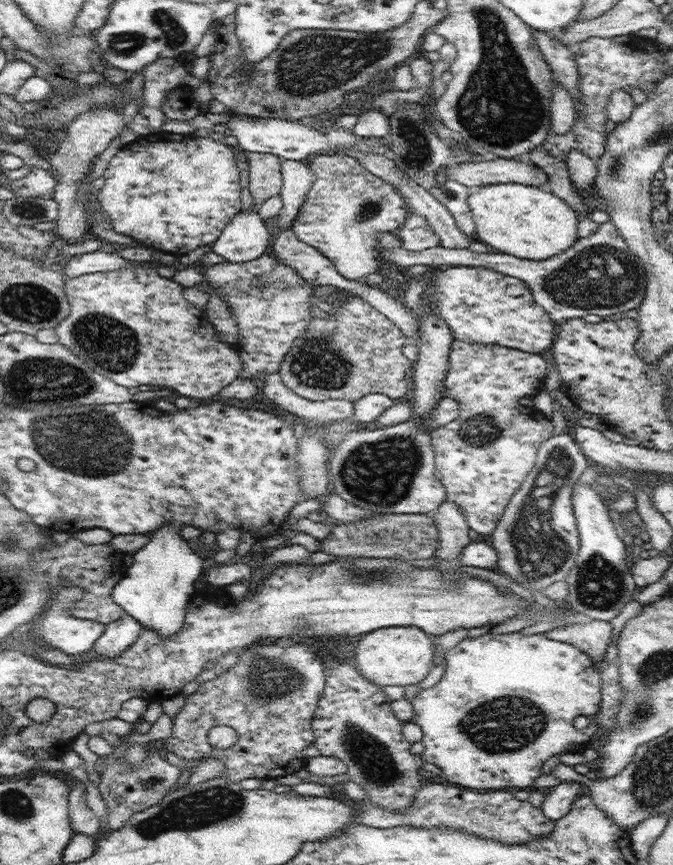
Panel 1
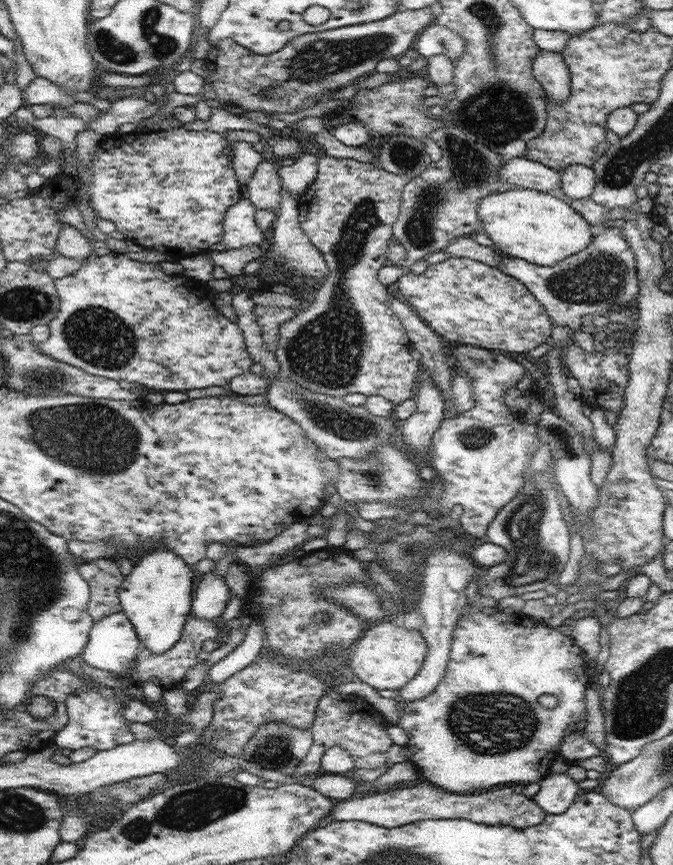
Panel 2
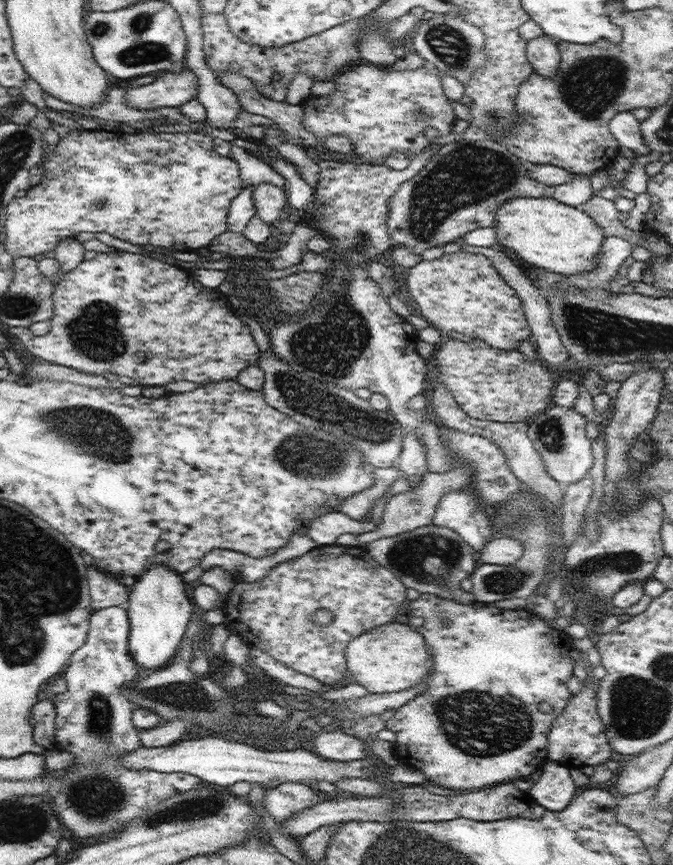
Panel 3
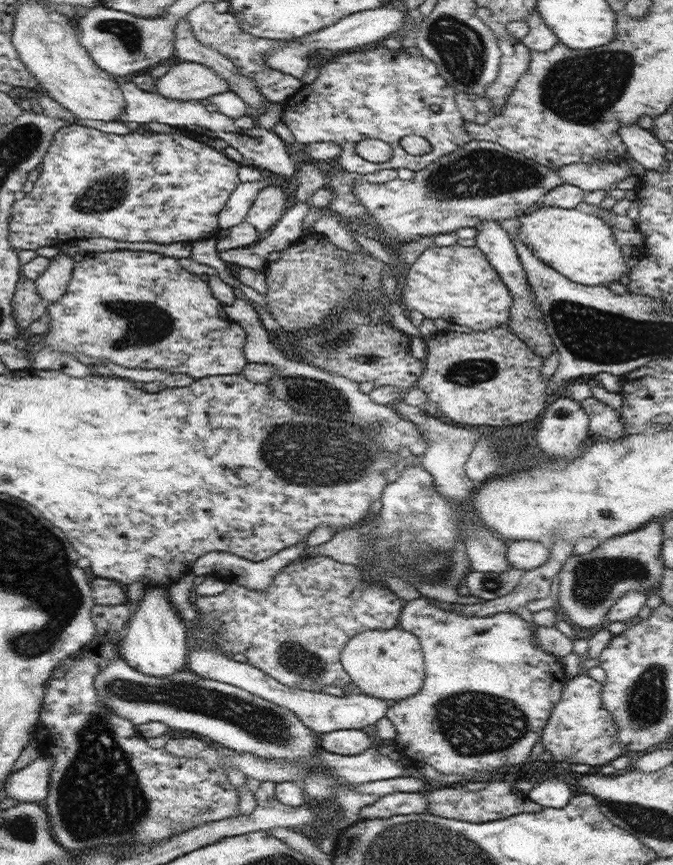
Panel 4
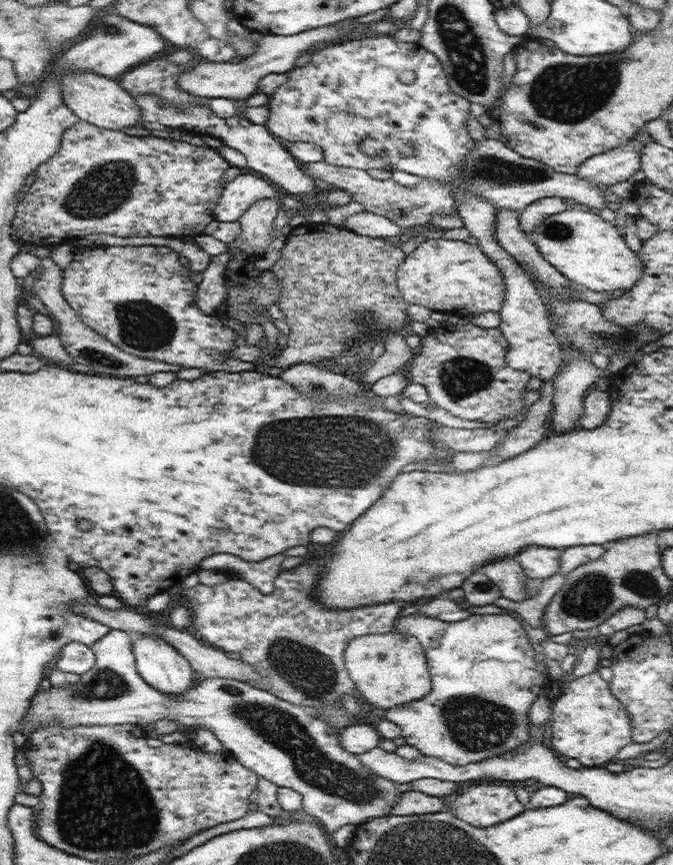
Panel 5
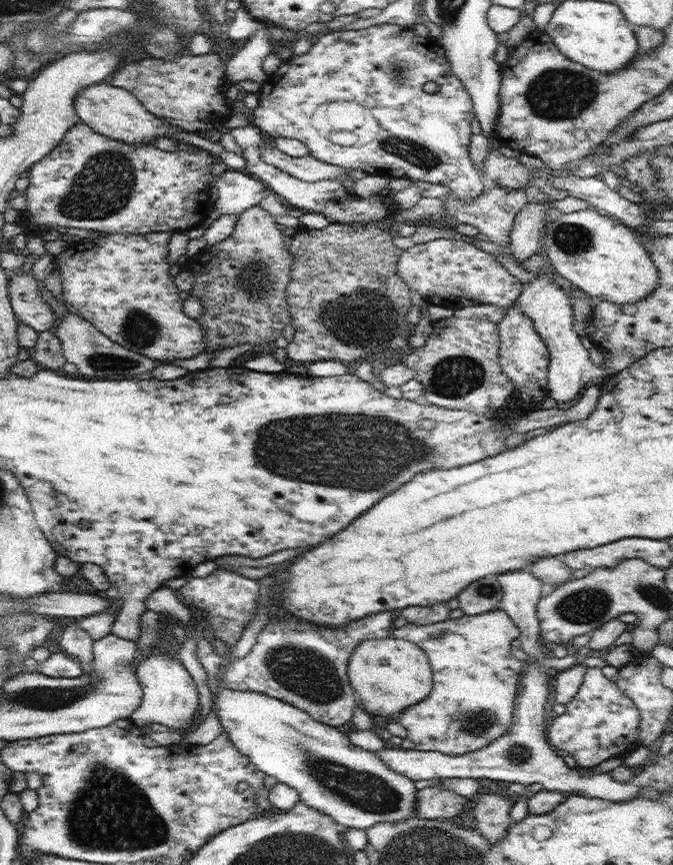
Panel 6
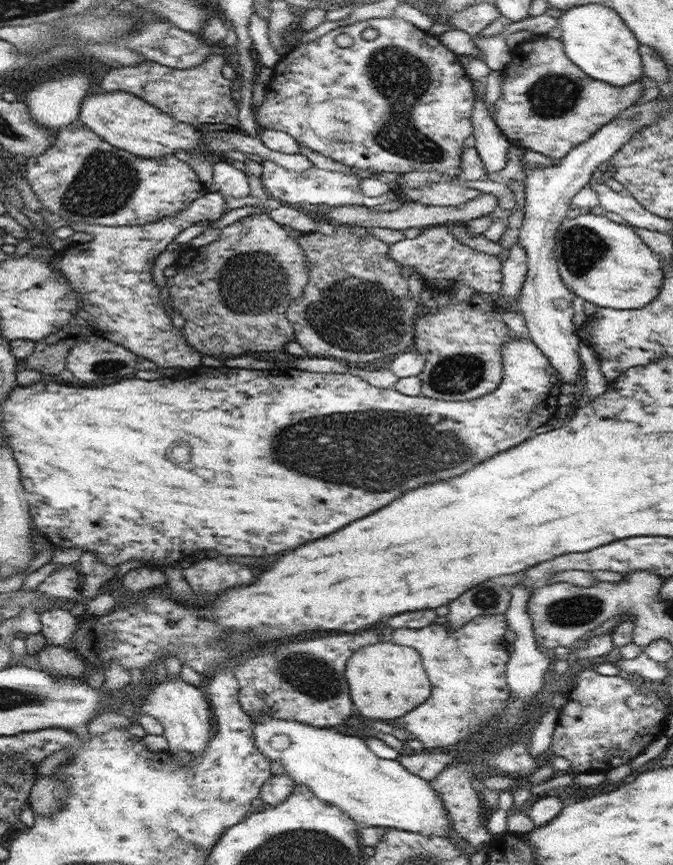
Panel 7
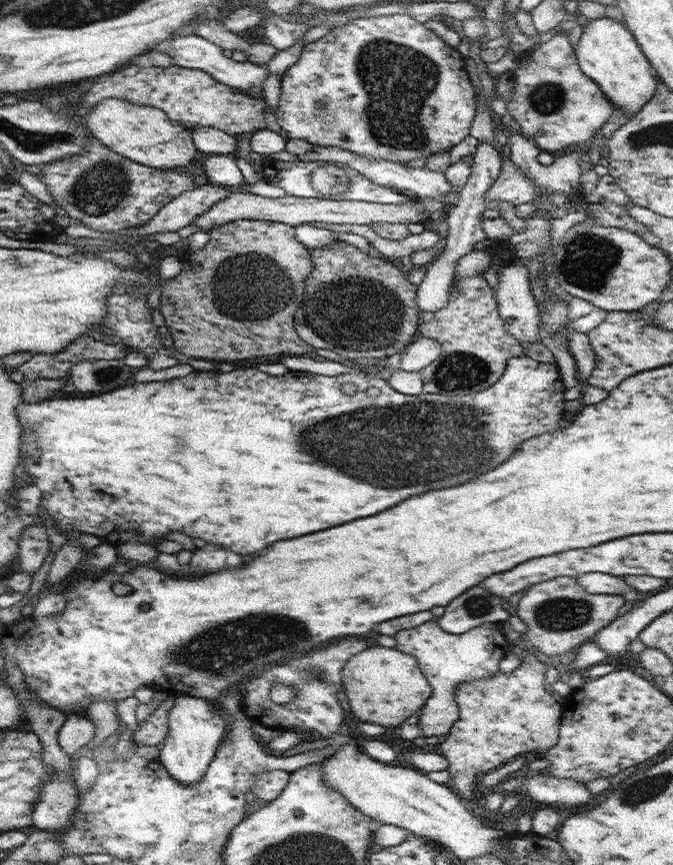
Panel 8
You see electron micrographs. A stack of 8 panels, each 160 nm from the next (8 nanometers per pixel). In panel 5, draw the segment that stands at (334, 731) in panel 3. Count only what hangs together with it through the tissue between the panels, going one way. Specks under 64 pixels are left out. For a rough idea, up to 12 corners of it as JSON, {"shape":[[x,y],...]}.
{"shape":[[368,722],[339,734],[342,748],[356,755],[378,747],[377,727]]}

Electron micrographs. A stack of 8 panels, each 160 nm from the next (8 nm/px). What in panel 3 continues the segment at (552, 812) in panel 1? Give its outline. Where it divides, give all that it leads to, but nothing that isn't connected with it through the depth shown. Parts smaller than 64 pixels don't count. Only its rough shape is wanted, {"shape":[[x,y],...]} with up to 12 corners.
{"shape":[[548,760],[529,795],[564,810],[576,794],[570,769]]}

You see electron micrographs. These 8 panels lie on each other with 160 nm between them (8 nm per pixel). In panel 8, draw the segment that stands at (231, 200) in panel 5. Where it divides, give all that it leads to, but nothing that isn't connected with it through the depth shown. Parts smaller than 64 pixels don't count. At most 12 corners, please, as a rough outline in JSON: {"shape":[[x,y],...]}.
{"shape":[[214,154],[204,161],[214,185],[239,189],[244,177],[231,155]]}

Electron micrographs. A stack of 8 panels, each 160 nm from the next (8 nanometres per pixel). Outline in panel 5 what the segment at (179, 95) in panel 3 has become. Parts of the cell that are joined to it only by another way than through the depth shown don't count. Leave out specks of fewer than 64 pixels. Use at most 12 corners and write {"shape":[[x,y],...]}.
{"shape":[[337,23],[265,34],[238,64],[202,61],[178,86],[244,102],[263,76],[284,75],[313,44],[340,40]]}

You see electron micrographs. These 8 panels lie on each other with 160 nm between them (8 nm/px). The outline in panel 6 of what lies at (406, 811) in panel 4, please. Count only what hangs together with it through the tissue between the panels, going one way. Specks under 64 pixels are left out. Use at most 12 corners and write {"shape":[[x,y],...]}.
{"shape":[[436,785],[417,790],[416,816],[447,820],[469,804]]}

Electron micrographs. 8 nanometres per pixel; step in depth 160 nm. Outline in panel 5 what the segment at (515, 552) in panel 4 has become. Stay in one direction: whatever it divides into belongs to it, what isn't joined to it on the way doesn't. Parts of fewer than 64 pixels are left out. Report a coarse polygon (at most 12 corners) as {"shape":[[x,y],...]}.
{"shape":[[528,546],[516,557],[528,579],[559,572],[562,550]]}

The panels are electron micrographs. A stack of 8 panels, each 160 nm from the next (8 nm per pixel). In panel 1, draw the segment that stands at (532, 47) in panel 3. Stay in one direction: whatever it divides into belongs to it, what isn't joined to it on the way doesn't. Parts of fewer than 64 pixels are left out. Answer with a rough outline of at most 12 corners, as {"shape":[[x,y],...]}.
{"shape":[[555,80],[551,130],[569,131],[577,110],[570,93]]}

